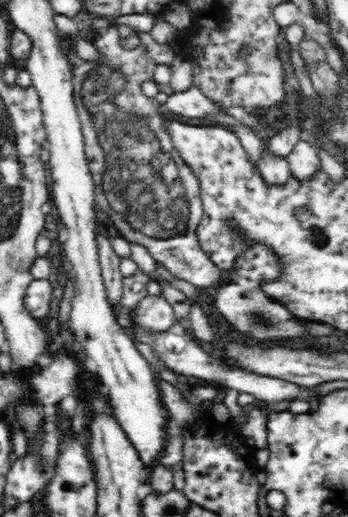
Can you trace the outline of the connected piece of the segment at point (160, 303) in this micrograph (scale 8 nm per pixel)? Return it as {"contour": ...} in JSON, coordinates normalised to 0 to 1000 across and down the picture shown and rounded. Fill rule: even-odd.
{"contour":[[[422,569],[382,598],[382,621],[428,642],[474,640],[503,627],[497,596],[468,573]]]}

